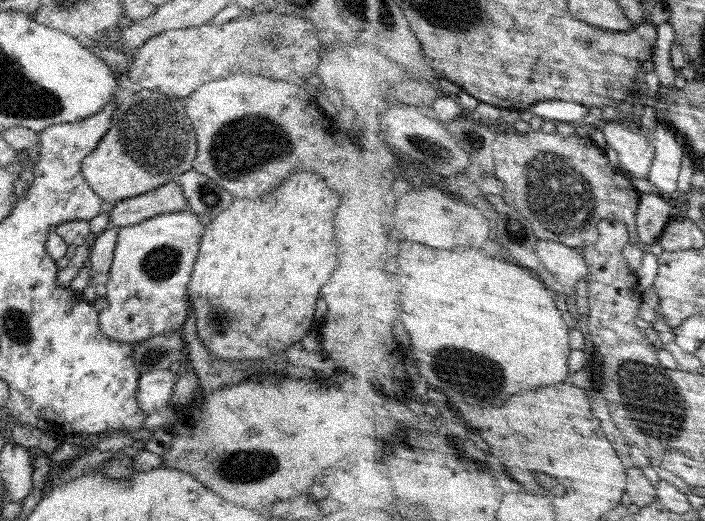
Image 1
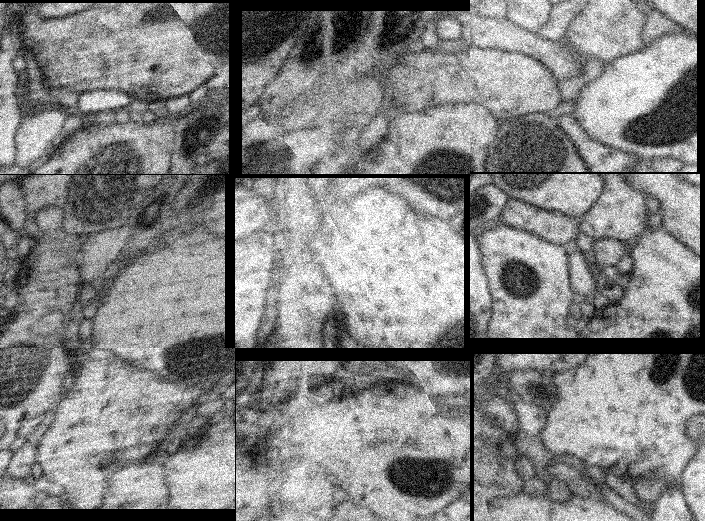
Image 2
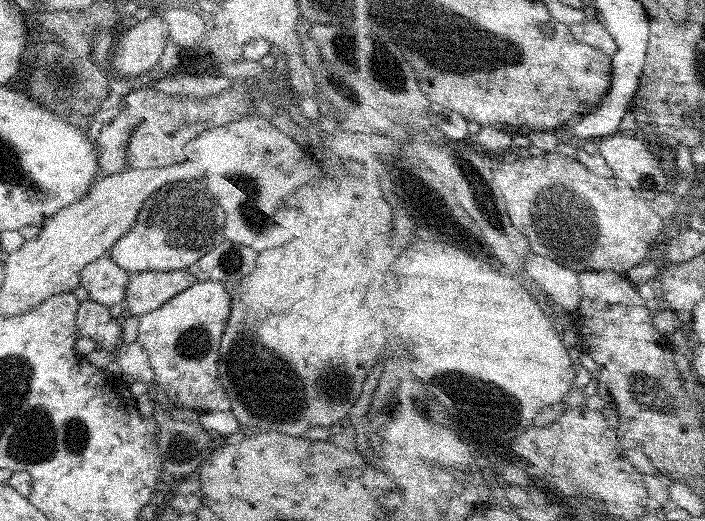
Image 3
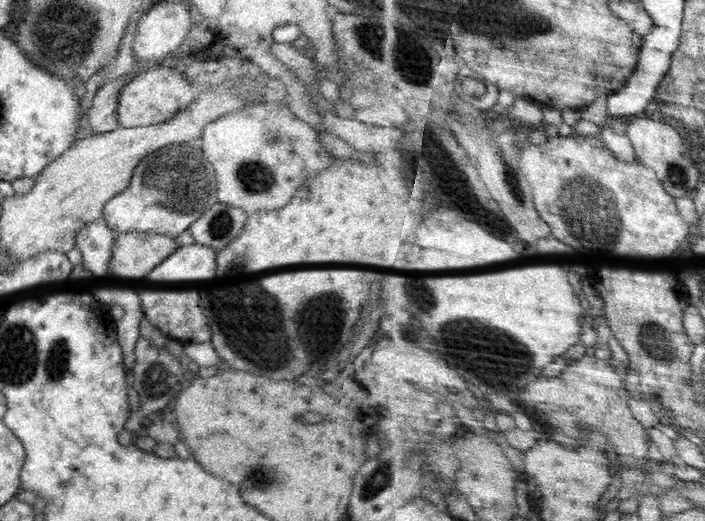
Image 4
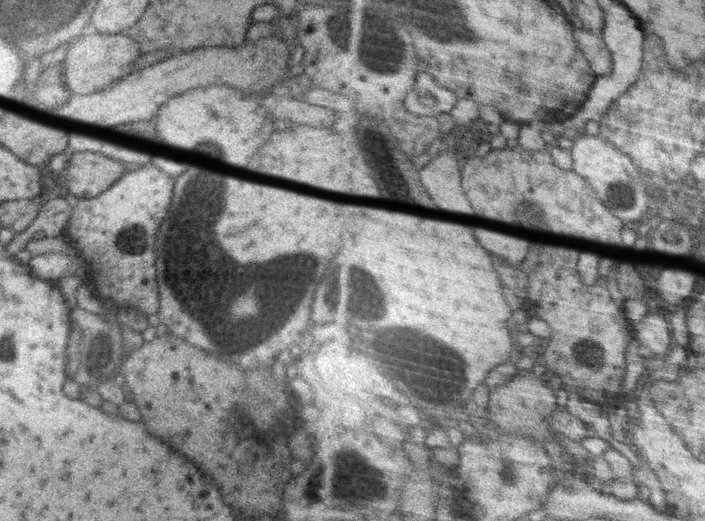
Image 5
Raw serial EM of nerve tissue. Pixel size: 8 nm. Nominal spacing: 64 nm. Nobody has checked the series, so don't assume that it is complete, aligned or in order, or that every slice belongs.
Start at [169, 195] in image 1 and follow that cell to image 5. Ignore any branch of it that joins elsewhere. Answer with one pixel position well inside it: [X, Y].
[86, 175]

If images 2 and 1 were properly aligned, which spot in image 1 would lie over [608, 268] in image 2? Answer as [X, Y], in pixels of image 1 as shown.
[72, 250]

